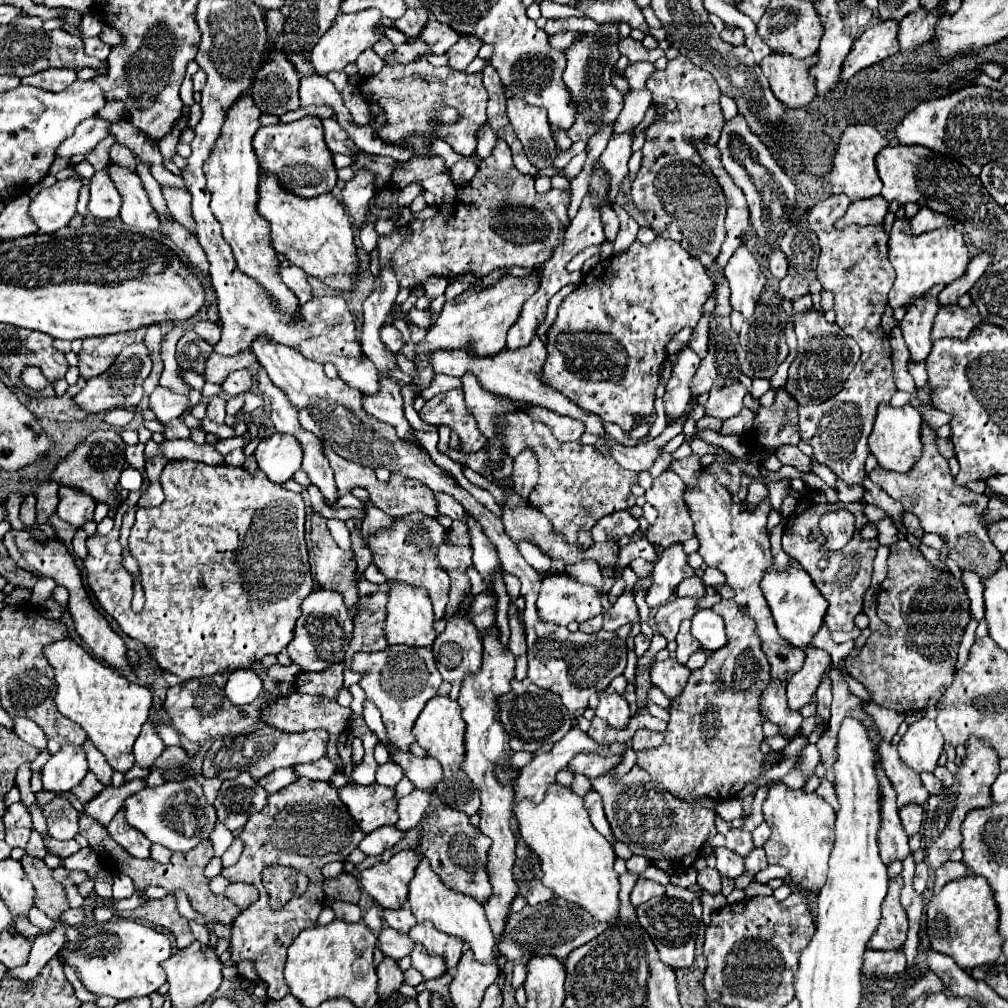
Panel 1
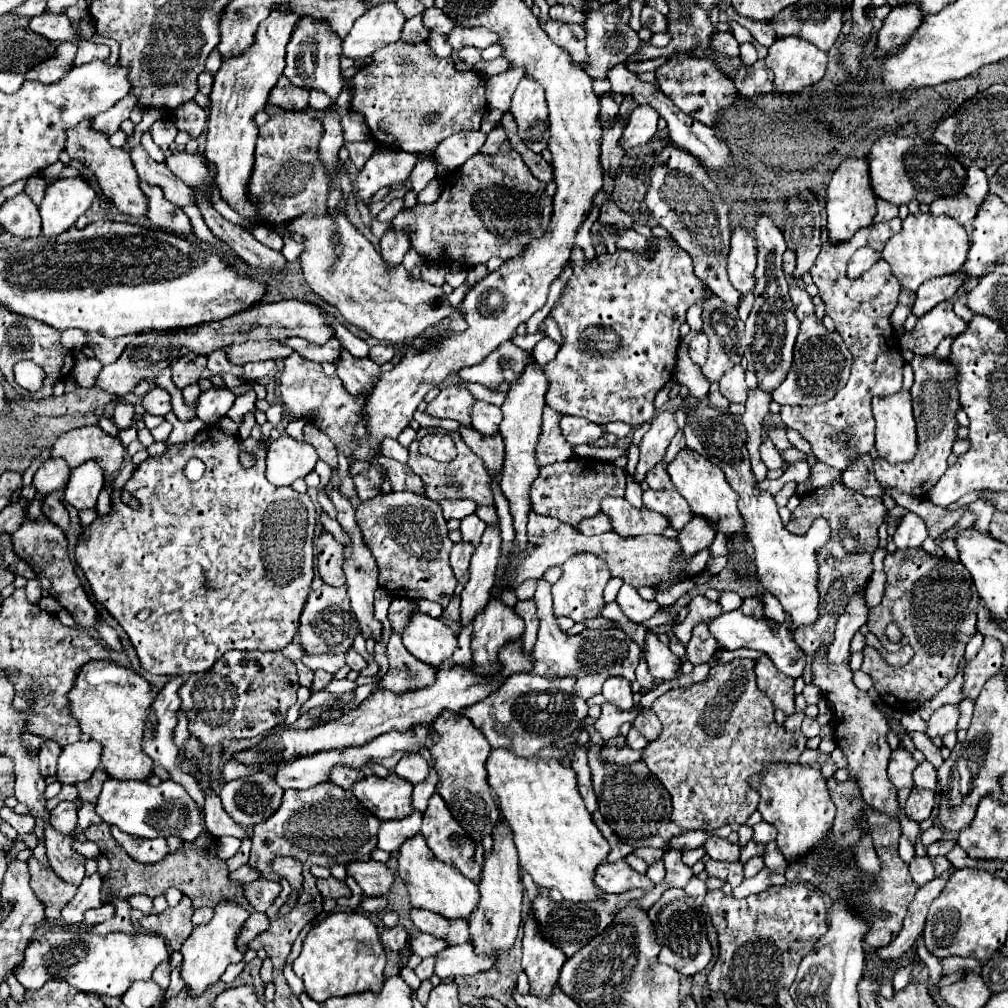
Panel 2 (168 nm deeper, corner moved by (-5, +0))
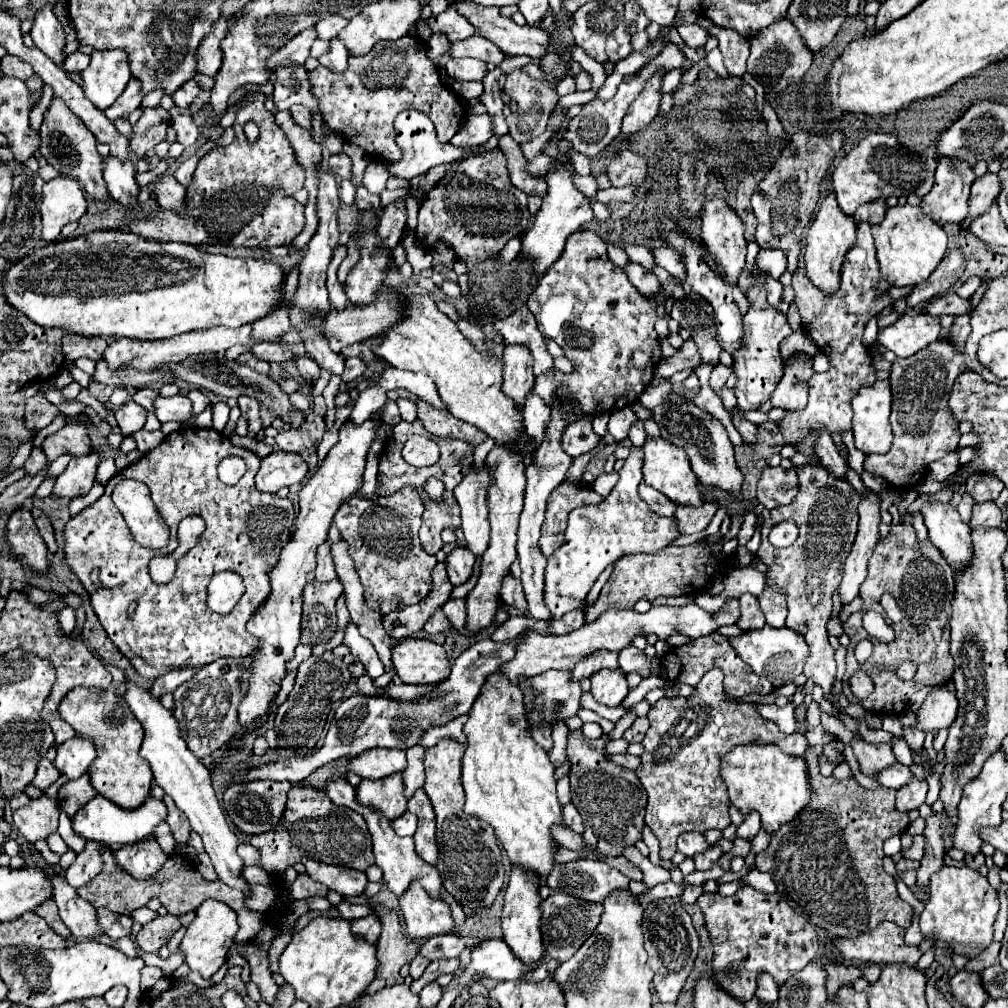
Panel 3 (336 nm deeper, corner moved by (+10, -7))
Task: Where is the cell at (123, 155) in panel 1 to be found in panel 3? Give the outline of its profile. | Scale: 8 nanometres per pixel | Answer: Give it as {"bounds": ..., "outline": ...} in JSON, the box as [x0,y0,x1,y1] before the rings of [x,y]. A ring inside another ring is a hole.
{"bounds":[105,78,143,120],"outline":[[[131,78],[127,88],[125,88],[125,92],[117,98],[117,102],[105,110],[105,116],[109,120],[115,120],[119,116],[129,116],[135,108],[141,106],[141,100],[143,100],[141,82],[137,78]]]}

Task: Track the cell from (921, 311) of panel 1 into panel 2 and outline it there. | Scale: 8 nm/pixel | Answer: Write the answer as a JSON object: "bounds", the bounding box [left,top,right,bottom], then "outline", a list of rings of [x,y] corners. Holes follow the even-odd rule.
{"bounds":[912,271,964,317],"outline":[[[964,271],[960,273],[952,273],[948,277],[940,277],[936,281],[926,281],[924,285],[920,285],[920,289],[916,291],[916,301],[912,307],[912,313],[916,317],[922,317],[924,313],[928,313],[936,303],[946,301],[948,297],[952,297],[960,283],[964,281]]]}

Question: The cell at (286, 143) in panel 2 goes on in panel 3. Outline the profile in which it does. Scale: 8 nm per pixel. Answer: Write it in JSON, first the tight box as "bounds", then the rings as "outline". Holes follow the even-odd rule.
{"bounds":[127,92,305,248],"outline":[[[253,92],[243,106],[237,110],[237,118],[233,122],[235,130],[235,140],[233,144],[225,148],[215,148],[207,156],[203,156],[197,164],[197,170],[193,174],[191,184],[187,186],[187,208],[185,216],[177,216],[177,212],[169,212],[165,208],[159,208],[145,218],[131,218],[127,224],[129,232],[141,234],[145,238],[155,238],[163,242],[185,242],[191,246],[201,246],[201,244],[215,244],[215,246],[249,246],[249,248],[273,248],[273,246],[283,246],[291,244],[301,228],[305,226],[305,216],[303,216],[303,206],[293,198],[293,196],[281,196],[277,192],[277,184],[283,186],[289,194],[295,194],[297,190],[303,188],[305,182],[305,170],[297,162],[293,148],[287,140],[287,136],[281,132],[281,128],[275,124],[275,118],[271,112],[265,110],[265,94]],[[253,120],[259,126],[259,140],[255,144],[249,144],[243,134],[243,126]]]}

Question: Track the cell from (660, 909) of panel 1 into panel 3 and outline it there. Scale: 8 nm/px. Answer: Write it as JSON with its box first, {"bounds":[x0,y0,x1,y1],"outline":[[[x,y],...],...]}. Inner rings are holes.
{"bounds":[643,898,699,1002],"outline":[[[663,898],[653,900],[645,908],[643,916],[643,936],[645,936],[645,950],[649,954],[649,968],[655,972],[653,988],[661,1002],[677,1000],[691,968],[697,958],[699,950],[699,936],[691,924],[691,916],[685,912],[683,904],[677,898]]]}

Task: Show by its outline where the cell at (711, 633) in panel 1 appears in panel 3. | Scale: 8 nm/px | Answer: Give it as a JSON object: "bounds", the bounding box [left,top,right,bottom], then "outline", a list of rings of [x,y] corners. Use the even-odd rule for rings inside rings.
{"bounds":[731,626,809,686],"outline":[[[765,626],[761,630],[749,630],[737,638],[731,638],[731,646],[753,668],[753,672],[769,678],[773,686],[783,686],[783,684],[791,682],[795,676],[799,676],[803,672],[805,660],[809,656],[805,638],[799,632],[789,630],[787,626],[783,626],[783,628]]]}

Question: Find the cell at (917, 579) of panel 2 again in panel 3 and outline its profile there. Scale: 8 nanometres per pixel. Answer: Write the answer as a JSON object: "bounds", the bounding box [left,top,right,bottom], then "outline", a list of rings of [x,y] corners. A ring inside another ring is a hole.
{"bounds":[841,524,955,716],"outline":[[[893,524],[889,536],[887,538],[881,538],[877,542],[877,548],[873,550],[873,556],[869,558],[869,574],[867,574],[867,580],[861,584],[861,592],[859,592],[859,596],[863,600],[863,608],[859,612],[855,612],[853,616],[849,616],[849,620],[847,620],[845,628],[843,628],[845,634],[851,638],[851,644],[847,648],[847,670],[845,670],[845,676],[843,676],[843,690],[841,692],[847,696],[847,700],[851,704],[859,702],[865,710],[881,712],[881,714],[887,714],[887,716],[899,716],[899,714],[905,712],[905,704],[907,704],[907,696],[909,694],[913,694],[915,690],[919,690],[923,686],[929,686],[929,684],[945,684],[945,682],[951,680],[951,674],[953,674],[953,658],[949,654],[949,620],[951,620],[951,600],[953,600],[953,594],[955,594],[953,570],[949,568],[949,564],[945,564],[941,552],[937,552],[937,548],[933,544],[929,544],[929,540],[919,540],[917,534],[915,534],[915,528],[911,524]],[[885,592],[889,592],[889,594],[893,594],[897,598],[899,606],[905,610],[905,620],[901,624],[893,624],[891,620],[887,620],[887,624],[895,630],[895,640],[889,642],[889,644],[881,644],[881,642],[873,640],[875,650],[873,650],[871,660],[865,662],[863,666],[859,666],[857,660],[855,660],[855,656],[853,656],[853,650],[855,650],[857,640],[867,638],[867,632],[861,626],[861,618],[863,618],[863,614],[867,610],[877,610],[877,612],[883,614],[883,608],[879,604],[879,598]],[[905,660],[911,660],[911,662],[915,662],[919,666],[915,678],[909,680],[909,682],[899,680],[891,670],[885,670],[883,672],[883,668],[879,668],[879,666],[885,666],[885,664],[901,664]],[[857,668],[865,670],[871,676],[871,680],[875,682],[875,690],[865,700],[857,700],[849,692],[849,682],[847,680],[853,676],[853,672]]]}

